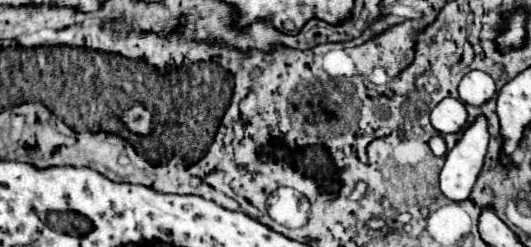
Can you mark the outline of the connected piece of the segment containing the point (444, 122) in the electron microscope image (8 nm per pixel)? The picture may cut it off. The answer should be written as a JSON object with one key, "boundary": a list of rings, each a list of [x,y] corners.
{"boundary":[[[442,99],[430,113],[430,121],[438,133],[456,133],[466,123],[466,111],[462,111],[462,101]]]}

